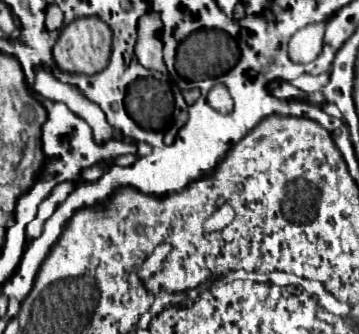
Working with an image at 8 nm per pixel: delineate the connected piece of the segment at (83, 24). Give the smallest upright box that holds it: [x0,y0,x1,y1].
[52,16,112,74]

